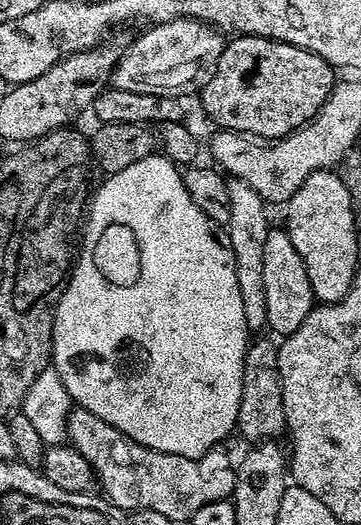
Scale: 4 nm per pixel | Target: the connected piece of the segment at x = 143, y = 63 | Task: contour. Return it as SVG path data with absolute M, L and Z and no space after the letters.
M184 16L171 22L154 24L146 27L146 32L138 40L133 40L122 51L120 61L113 69L112 87L119 90L135 90L139 94L159 94L160 96L176 96L185 98L188 92L196 93L211 78L217 60L223 54L227 43L226 37L211 24L201 20L192 20Z

